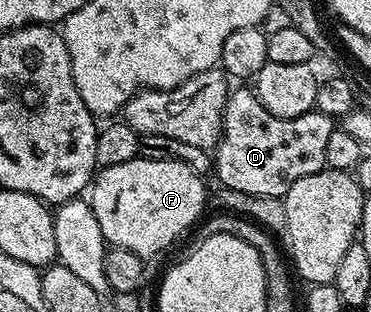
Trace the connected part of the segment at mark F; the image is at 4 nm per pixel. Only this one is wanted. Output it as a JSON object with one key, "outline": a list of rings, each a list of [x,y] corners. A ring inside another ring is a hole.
{"outline":[[[138,157],[125,164],[102,167],[89,187],[89,201],[97,224],[101,224],[104,242],[151,260],[154,254],[169,249],[198,220],[207,198],[203,182],[193,168],[173,160]]]}

